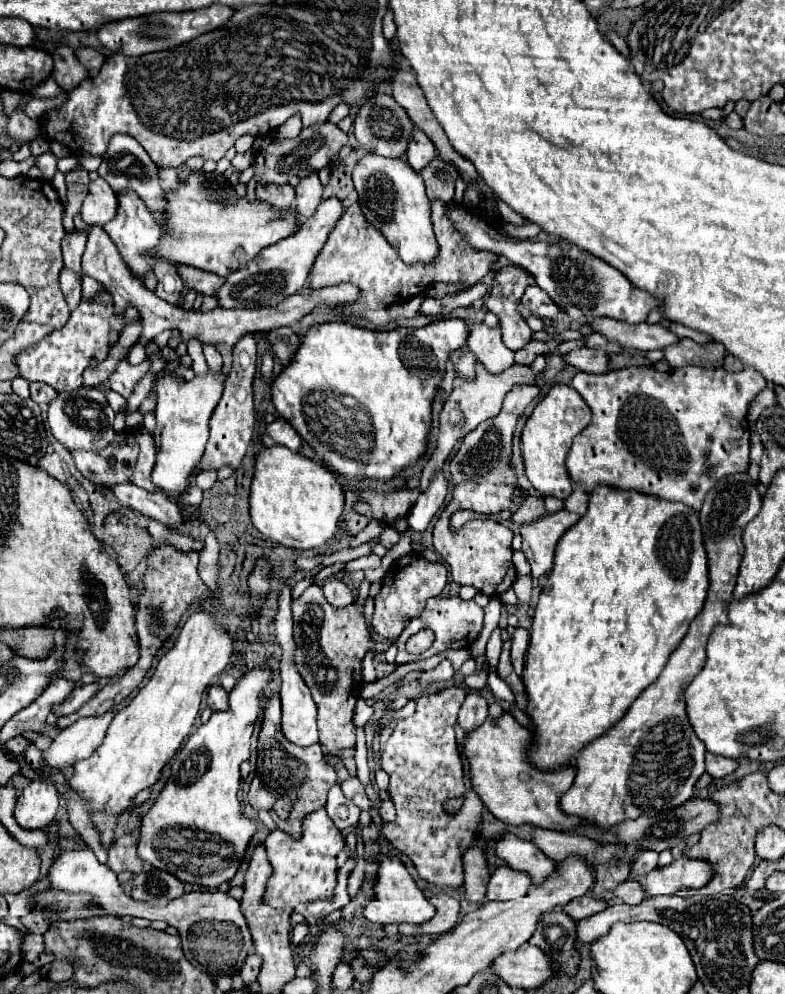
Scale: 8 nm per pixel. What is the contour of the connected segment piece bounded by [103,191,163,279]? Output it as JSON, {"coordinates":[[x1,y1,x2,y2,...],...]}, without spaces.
{"coordinates":[[131,191,119,193,119,211,117,211,113,221,103,225,103,229,107,231,111,241,117,245,123,261,127,263,127,267,131,269,131,273,137,279,145,279,149,273,153,273,151,263,153,263,155,255,151,251,159,245,163,231,161,231,161,225,157,223,157,219,147,211,143,201,135,193,131,193]]}

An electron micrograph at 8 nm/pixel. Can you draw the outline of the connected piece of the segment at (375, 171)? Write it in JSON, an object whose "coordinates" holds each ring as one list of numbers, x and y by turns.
{"coordinates":[[369,153,353,169,353,183,367,221,383,233,399,257,409,265,431,265,435,255,439,255,439,245,431,225,431,201,421,175,417,175,405,159,385,159]]}

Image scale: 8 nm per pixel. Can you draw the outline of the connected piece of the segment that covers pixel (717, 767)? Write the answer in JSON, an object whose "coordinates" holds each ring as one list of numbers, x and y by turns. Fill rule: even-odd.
{"coordinates":[[713,753,705,755,705,765,707,765,707,773,713,779,721,779,721,777,725,777,725,775,729,775,729,773,733,773,737,769,735,759,727,759,727,757,713,755]]}

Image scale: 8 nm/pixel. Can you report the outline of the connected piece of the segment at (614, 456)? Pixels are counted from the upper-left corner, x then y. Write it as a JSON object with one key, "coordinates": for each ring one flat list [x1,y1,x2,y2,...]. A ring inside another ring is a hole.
{"coordinates":[[625,367,605,375,579,371,571,385,579,391,593,413,591,423,583,429,583,433,579,433,579,437,575,437,567,455,567,469,575,483,581,481,587,493,599,483,619,489,635,489,647,495,691,505,699,511,703,497,717,479,737,471,747,471,747,407,767,387,767,381,751,367,745,367,739,373,703,367,681,367,659,373,653,367]]}

